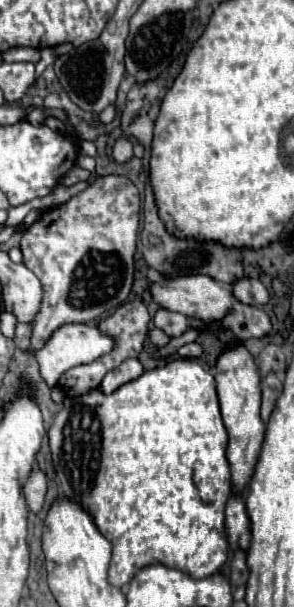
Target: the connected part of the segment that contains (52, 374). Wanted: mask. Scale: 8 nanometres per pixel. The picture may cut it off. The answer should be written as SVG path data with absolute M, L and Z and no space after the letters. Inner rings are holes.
M71 323L71 325L59 327L51 335L51 339L45 343L45 347L39 351L33 351L33 355L37 357L37 361L41 365L41 377L47 381L49 387L55 387L65 371L69 371L71 367L83 365L83 363L93 363L101 355L111 353L113 347L115 347L115 339L111 339L107 333L103 333L97 327L97 323L81 323L81 325Z

